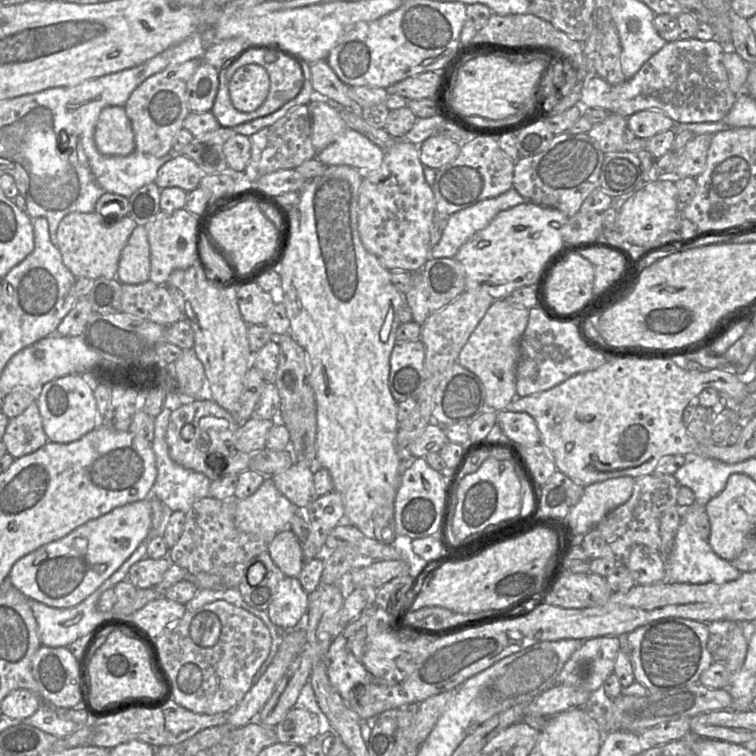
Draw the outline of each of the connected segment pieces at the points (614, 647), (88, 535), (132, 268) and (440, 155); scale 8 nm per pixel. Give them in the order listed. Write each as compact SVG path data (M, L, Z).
M602 636L585 640L563 666L557 677L556 684L564 684L583 688L590 693L602 687L606 678L613 673L615 659L620 650L620 640L617 636Z
M149 498L117 507L19 559L8 581L29 599L47 606L59 609L77 606L118 570L147 538L150 528Z
M137 225L121 251L116 278L122 284L140 284L149 280L150 246L144 225Z
M433 135L418 146L419 158L423 165L438 170L457 158L460 145L446 137Z

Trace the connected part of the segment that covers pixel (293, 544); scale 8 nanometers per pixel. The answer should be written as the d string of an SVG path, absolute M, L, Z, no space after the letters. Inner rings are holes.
M291 530L278 533L267 551L286 577L298 578L304 566L302 543Z

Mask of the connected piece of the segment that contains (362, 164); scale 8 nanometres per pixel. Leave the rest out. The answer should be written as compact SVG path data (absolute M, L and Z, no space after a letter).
M346 128L333 143L317 152L316 157L326 166L347 165L368 172L380 167L384 154L369 138Z

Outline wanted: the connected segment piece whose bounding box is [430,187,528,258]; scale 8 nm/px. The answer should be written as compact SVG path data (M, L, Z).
M514 187L499 196L487 198L451 214L440 241L431 248L430 258L453 258L478 231L484 229L501 211L528 202Z

